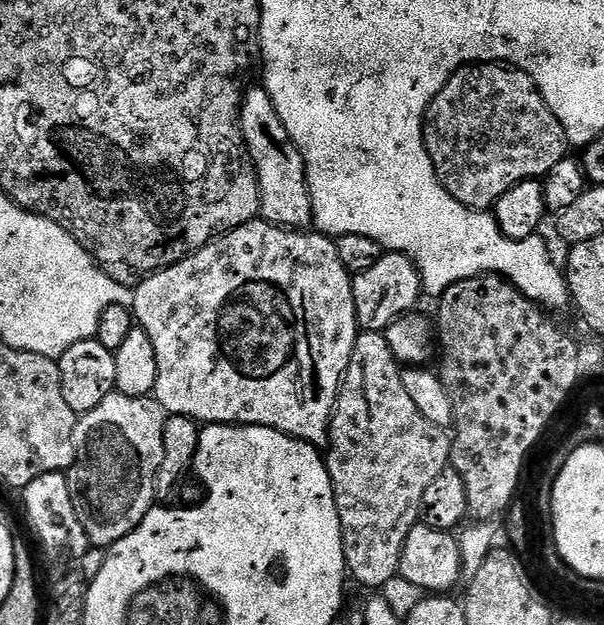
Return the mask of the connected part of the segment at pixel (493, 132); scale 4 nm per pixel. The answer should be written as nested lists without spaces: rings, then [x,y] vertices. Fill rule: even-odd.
[[[478,63],[465,65],[453,73],[449,82],[439,91],[439,95],[435,95],[435,99],[429,104],[429,109],[425,112],[425,150],[427,155],[431,155],[431,163],[435,167],[435,175],[439,179],[439,183],[443,183],[443,187],[456,201],[474,211],[489,211],[504,193],[511,191],[511,187],[524,181],[544,179],[551,171],[551,167],[555,167],[555,163],[559,163],[567,156],[567,142],[559,119],[551,111],[551,107],[547,107],[543,95],[539,95],[537,85],[526,73],[500,63]]]

